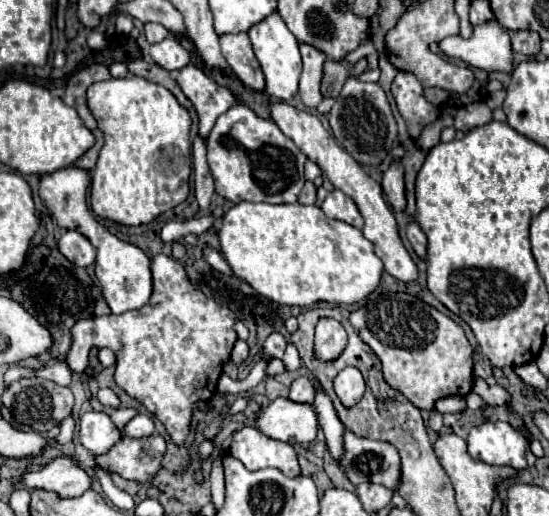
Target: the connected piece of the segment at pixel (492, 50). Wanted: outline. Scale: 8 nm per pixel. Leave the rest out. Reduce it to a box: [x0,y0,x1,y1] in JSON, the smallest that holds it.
[439,20,513,72]

